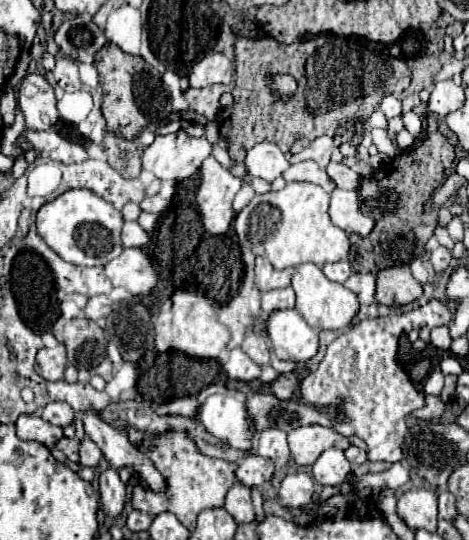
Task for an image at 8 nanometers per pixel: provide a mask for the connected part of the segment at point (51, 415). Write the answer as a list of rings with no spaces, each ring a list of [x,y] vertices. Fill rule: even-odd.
[[[49,402],[41,408],[41,418],[63,428],[63,426],[73,424],[75,414],[73,414],[73,408],[67,402]]]

